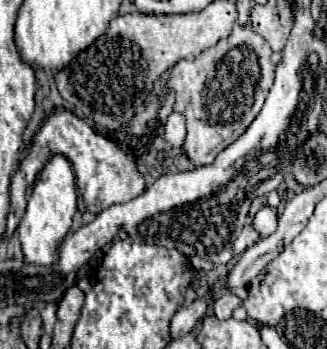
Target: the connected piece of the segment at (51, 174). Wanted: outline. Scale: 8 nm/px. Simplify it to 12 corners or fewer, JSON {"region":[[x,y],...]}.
{"region":[[55,154],[17,228],[25,260],[57,262],[77,210],[75,174]]}

